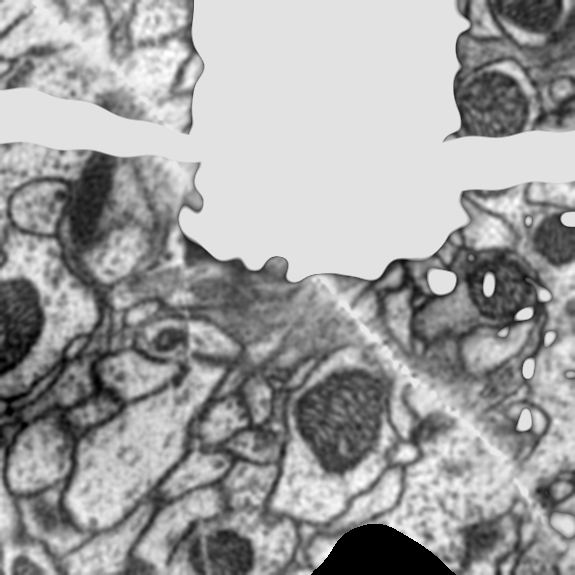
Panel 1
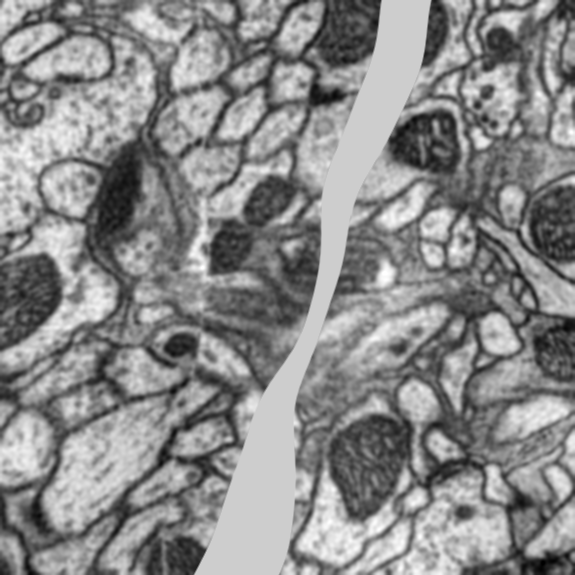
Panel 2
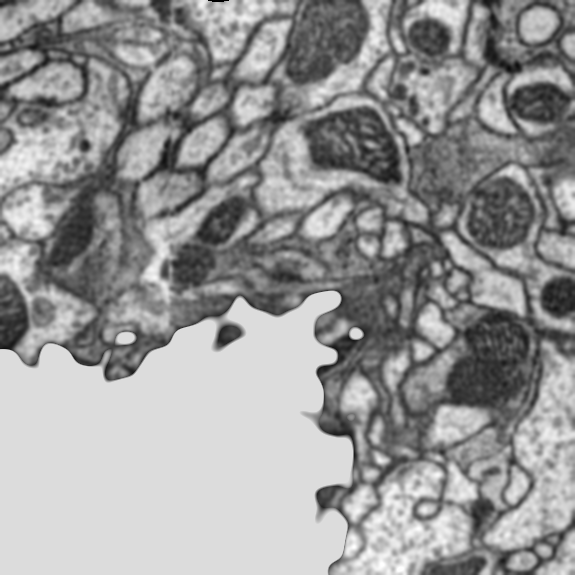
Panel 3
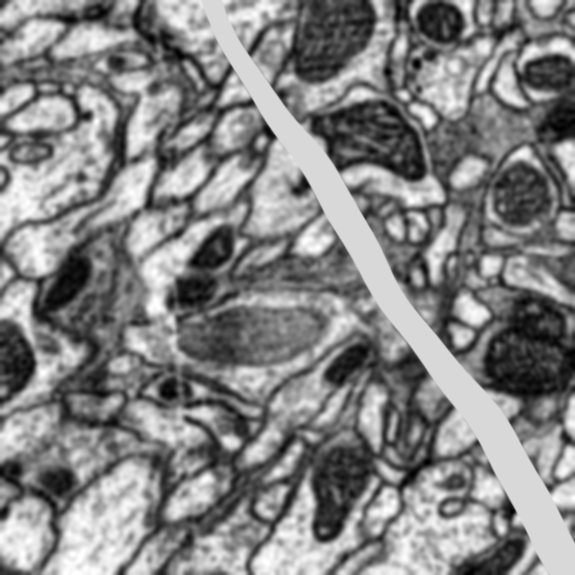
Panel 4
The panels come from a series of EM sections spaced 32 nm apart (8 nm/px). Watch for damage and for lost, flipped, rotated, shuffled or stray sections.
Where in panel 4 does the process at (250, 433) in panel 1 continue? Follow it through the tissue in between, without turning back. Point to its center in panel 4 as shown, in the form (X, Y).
(269, 506)

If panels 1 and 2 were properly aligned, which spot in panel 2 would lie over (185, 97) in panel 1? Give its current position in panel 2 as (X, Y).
(228, 143)

